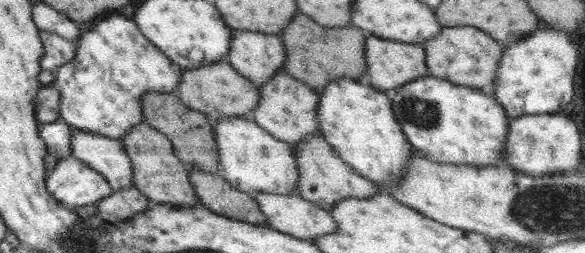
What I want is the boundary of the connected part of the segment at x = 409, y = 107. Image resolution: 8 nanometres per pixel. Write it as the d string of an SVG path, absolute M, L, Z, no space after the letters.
M429 75L395 90L392 99L395 119L412 147L423 150L423 157L437 163L478 168L503 160L501 150L506 147L511 119L493 96Z

